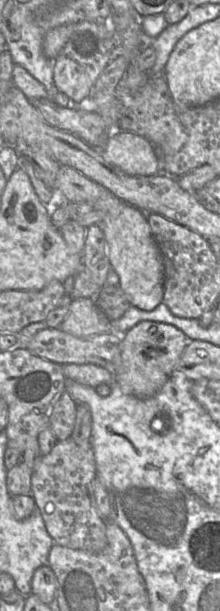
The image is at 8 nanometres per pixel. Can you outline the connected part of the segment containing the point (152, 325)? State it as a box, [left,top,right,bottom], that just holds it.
[113,321,190,399]

